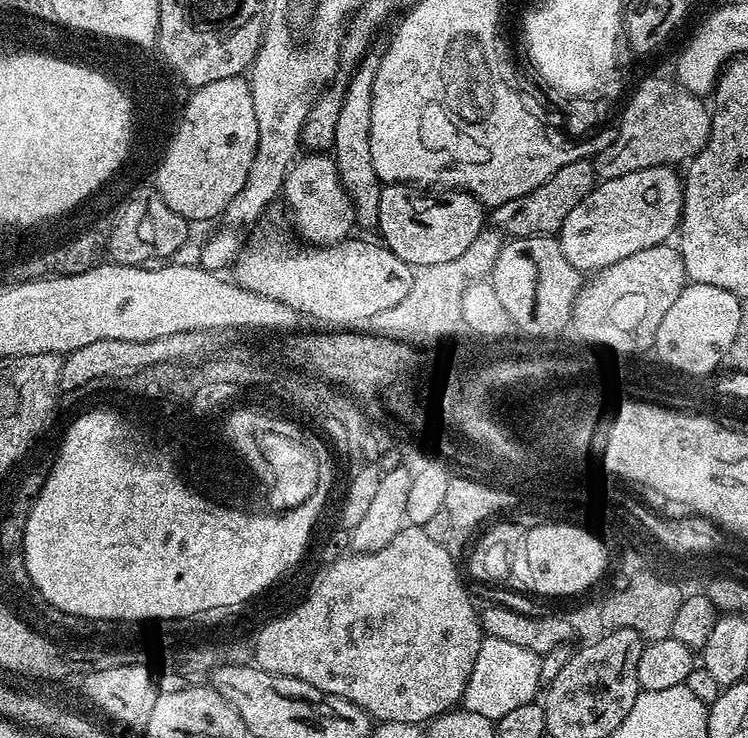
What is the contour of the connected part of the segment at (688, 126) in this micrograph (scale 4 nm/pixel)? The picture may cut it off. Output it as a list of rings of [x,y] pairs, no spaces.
[[[644,80],[633,90],[632,97],[629,98],[628,105],[620,116],[614,142],[610,142],[610,146],[606,146],[606,150],[602,150],[597,156],[591,157],[592,169],[596,171],[600,180],[622,178],[622,174],[630,174],[634,170],[676,166],[679,160],[687,162],[704,149],[712,129],[711,115],[707,111],[703,112],[696,105],[699,103],[695,99],[684,94],[676,96],[677,89],[671,83],[669,84],[664,80]]]

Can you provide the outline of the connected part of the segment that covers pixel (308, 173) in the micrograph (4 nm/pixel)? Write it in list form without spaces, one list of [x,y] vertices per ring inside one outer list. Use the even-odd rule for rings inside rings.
[[[314,154],[308,160],[297,159],[284,180],[284,192],[288,204],[300,216],[300,222],[312,241],[318,246],[337,243],[353,231],[356,223],[352,199],[344,191],[343,183],[333,157],[328,154]]]

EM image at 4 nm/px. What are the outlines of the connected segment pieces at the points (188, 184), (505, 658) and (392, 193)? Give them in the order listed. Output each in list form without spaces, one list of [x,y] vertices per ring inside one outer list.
[[[235,76],[227,82],[221,84],[211,83],[210,87],[204,92],[195,95],[195,99],[186,110],[184,124],[178,126],[178,134],[176,135],[176,145],[168,152],[168,160],[161,169],[161,186],[162,195],[166,198],[166,206],[170,210],[174,210],[174,214],[178,214],[182,219],[195,222],[195,220],[212,220],[223,217],[226,206],[230,206],[230,202],[234,202],[234,194],[238,194],[238,190],[242,190],[242,186],[246,186],[246,174],[250,174],[250,162],[254,162],[254,150],[258,150],[258,118],[254,118],[254,98],[252,97],[252,85],[244,76]]]
[[[488,636],[480,644],[470,682],[464,691],[462,706],[474,714],[486,714],[486,718],[498,721],[502,714],[515,710],[517,706],[533,703],[541,688],[540,657],[536,653],[522,646],[514,646],[514,642],[504,642],[502,638]]]
[[[390,184],[380,189],[380,205],[378,206],[378,233],[391,252],[396,252],[409,262],[418,262],[420,268],[438,266],[438,262],[454,262],[454,258],[462,258],[462,253],[478,238],[478,234],[486,228],[486,212],[480,201],[468,192],[459,190],[447,194],[429,194],[412,186]]]

